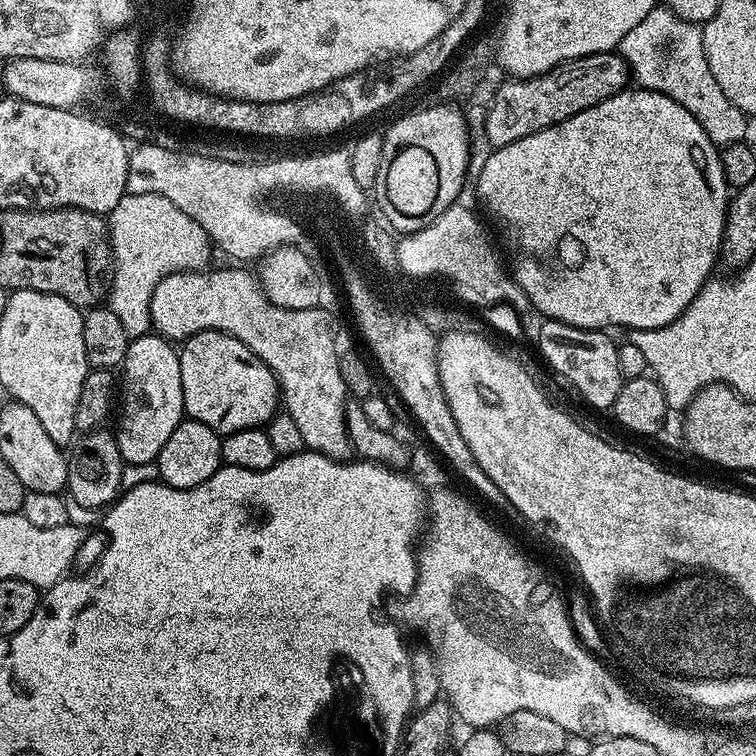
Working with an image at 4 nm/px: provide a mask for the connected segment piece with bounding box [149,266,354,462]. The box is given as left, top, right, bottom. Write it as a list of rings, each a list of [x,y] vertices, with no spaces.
[[[247,267],[220,268],[207,276],[207,271],[176,272],[164,277],[150,298],[149,314],[151,327],[159,335],[172,342],[183,342],[189,336],[199,332],[225,332],[250,349],[265,366],[276,375],[280,386],[282,404],[286,415],[294,418],[304,439],[305,449],[321,452],[331,460],[348,462],[353,459],[352,443],[348,437],[348,419],[344,417],[344,406],[349,399],[346,386],[342,382],[340,369],[341,353],[336,352],[336,332],[332,329],[332,320],[317,306],[306,310],[276,308],[264,295],[259,279],[247,272]]]

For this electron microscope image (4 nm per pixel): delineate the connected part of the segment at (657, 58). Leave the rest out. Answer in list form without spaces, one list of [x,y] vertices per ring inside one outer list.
[[[657,6],[622,38],[618,55],[624,59],[631,79],[637,80],[641,89],[666,94],[666,98],[674,98],[678,106],[686,106],[686,110],[698,118],[698,126],[706,130],[712,144],[738,144],[747,137],[744,135],[748,132],[749,117],[722,94],[722,86],[718,86],[714,74],[710,74],[701,25],[691,24],[689,20],[678,18],[669,8]]]

